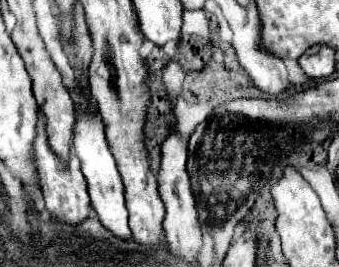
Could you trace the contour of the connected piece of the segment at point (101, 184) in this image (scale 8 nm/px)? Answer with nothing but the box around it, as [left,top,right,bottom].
[73,110,131,240]

